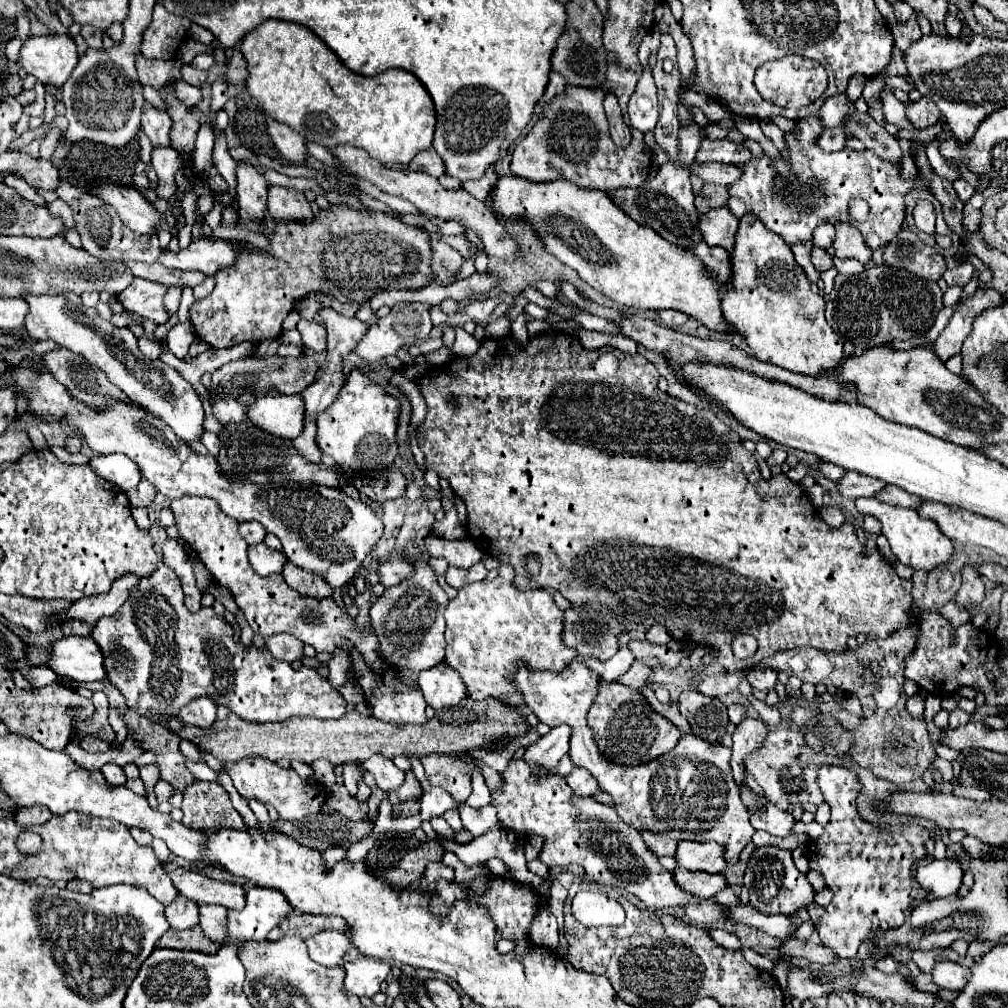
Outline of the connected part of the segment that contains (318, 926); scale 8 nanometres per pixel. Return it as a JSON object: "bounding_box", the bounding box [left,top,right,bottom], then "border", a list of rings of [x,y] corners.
{"bounding_box":[268,913,350,939],"border":[[[294,913],[288,919],[282,921],[282,925],[278,929],[274,929],[270,933],[268,939],[282,939],[286,935],[298,935],[302,939],[308,939],[310,935],[316,935],[320,931],[342,931],[344,935],[348,935],[350,931],[346,931],[346,921],[340,917],[330,917],[330,915],[310,915],[310,913]]]}

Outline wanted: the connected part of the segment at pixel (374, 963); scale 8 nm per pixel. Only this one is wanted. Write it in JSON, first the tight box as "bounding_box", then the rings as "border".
{"bounding_box":[342,957,390,997],"border":[[[362,957],[352,963],[344,963],[342,969],[346,971],[344,987],[358,995],[358,997],[374,997],[380,991],[380,985],[390,975],[390,965],[378,959]]]}

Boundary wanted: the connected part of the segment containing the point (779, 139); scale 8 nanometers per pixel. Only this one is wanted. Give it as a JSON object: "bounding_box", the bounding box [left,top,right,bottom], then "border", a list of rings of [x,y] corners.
{"bounding_box":[758,119,786,151],"border":[[[760,119],[758,123],[760,123],[764,135],[766,135],[766,137],[768,137],[768,139],[778,147],[778,149],[784,151],[784,149],[786,149],[786,147],[784,147],[784,133],[782,133],[782,131],[772,123],[772,121],[768,121],[768,119]]]}

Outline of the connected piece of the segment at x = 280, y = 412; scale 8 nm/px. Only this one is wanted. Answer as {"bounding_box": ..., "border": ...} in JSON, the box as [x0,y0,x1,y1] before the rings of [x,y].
{"bounding_box":[248,395,304,439],"border":[[[258,395],[248,409],[248,419],[272,435],[294,439],[302,431],[304,403],[300,395]]]}

